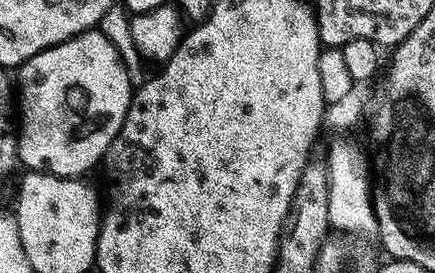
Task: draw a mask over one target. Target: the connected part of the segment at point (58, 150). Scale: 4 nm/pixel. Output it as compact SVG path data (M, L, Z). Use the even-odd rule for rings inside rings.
M98 28L91 29L83 32L81 35L71 37L66 42L61 44L55 44L53 47L49 47L44 51L38 52L29 58L26 62L20 65L17 75L17 94L21 96L21 102L19 101L19 129L17 132L16 144L18 146L18 161L28 171L44 172L50 176L69 177L76 179L86 175L94 165L95 167L100 163L104 154L107 152L109 146L113 142L113 138L121 130L121 126L124 125L125 114L128 113L129 106L131 105L131 99L134 96L133 78L128 74L127 68L120 60L120 54L117 52L115 44L110 42L105 34Z

